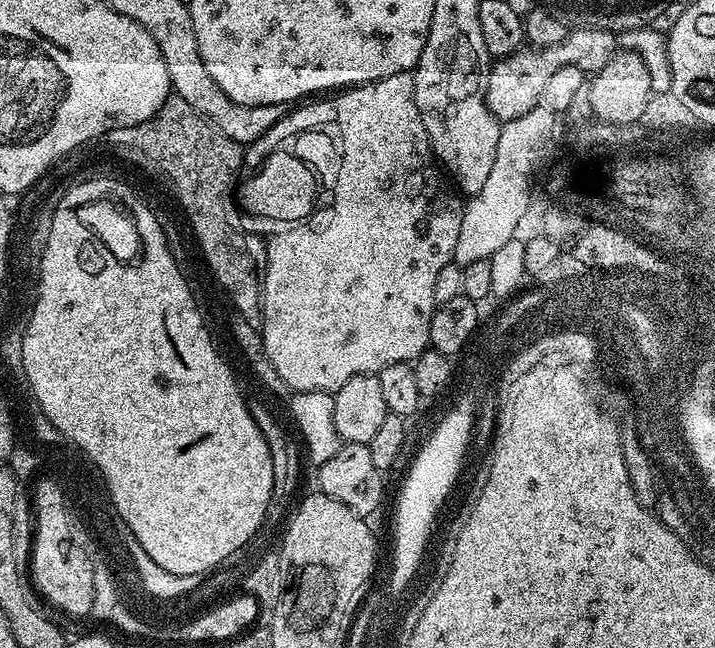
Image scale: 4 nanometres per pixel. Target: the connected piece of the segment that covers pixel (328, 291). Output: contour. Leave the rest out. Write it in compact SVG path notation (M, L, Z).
M399 72L390 78L345 88L335 94L328 94L323 98L301 103L287 113L286 118L280 121L278 128L279 131L295 134L308 130L310 126L319 126L323 123L335 126L338 134L342 134L344 148L348 148L348 153L344 155L344 172L338 183L334 184L334 210L314 218L314 226L299 228L297 232L277 232L274 242L266 245L266 255L272 260L272 268L262 272L260 328L263 344L268 344L264 353L270 358L271 364L281 375L282 380L294 392L335 393L352 378L352 375L348 374L348 368L340 368L336 340L340 340L340 344L344 344L344 340L356 340L356 344L368 344L368 352L372 352L372 356L380 356L380 360L391 360L394 364L415 362L423 352L429 351L430 322L432 313L438 304L436 283L439 282L444 267L453 263L452 255L454 246L458 246L458 230L462 211L461 197L454 191L453 185L446 179L445 173L432 154L432 144L428 140L426 126L422 126L422 118L418 114L418 106L414 102L414 86L409 73Z

